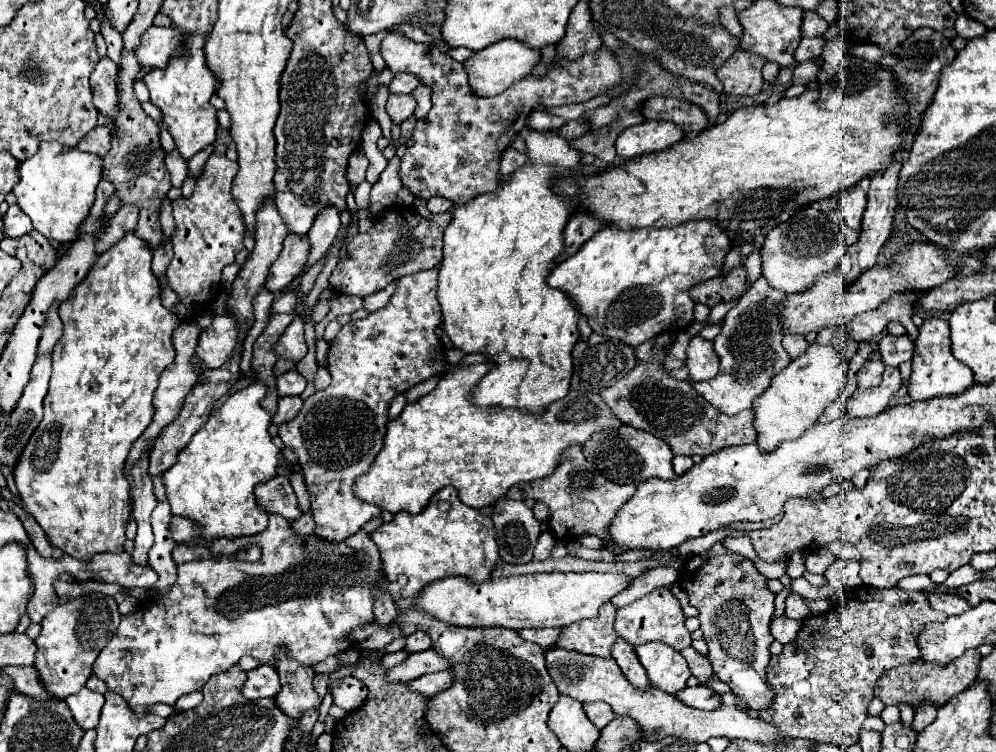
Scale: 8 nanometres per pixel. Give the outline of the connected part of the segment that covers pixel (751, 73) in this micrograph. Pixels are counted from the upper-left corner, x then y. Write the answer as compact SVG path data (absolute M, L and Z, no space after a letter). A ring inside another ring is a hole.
M739 50L723 68L719 68L717 78L723 84L725 94L739 94L739 96L755 96L763 90L763 76L761 68L767 60L763 56L755 56L753 52Z

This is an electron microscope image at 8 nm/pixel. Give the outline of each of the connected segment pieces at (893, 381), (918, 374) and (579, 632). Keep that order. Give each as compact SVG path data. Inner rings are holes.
M887 366L883 372L883 380L877 388L867 390L855 390L855 394L845 402L843 410L851 418L867 418L881 414L889 402L893 400L895 392L901 388L901 374L899 368Z
M929 318L921 324L919 336L915 340L915 354L913 354L911 366L913 366L913 372L911 372L909 386L907 386L907 394L911 396L911 400L927 400L933 396L961 394L969 386L975 384L973 372L965 364L955 360L955 356L951 352L949 324L941 318Z
M607 602L601 608L599 616L563 628L557 646L565 648L565 650L575 650L575 652L583 652L583 654L609 658L611 646L615 644L615 640L617 640L615 606L611 602Z

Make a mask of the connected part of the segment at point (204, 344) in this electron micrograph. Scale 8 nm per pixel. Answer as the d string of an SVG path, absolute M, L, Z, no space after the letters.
M215 314L211 326L201 330L195 354L203 368L219 368L233 354L237 344L237 324L231 316Z

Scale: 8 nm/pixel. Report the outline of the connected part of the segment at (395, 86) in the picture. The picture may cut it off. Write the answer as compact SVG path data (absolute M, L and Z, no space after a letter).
M399 72L399 74L395 74L395 78L387 86L387 90L389 90L389 94L409 94L413 88L417 88L417 84L419 84L419 80L413 74Z

